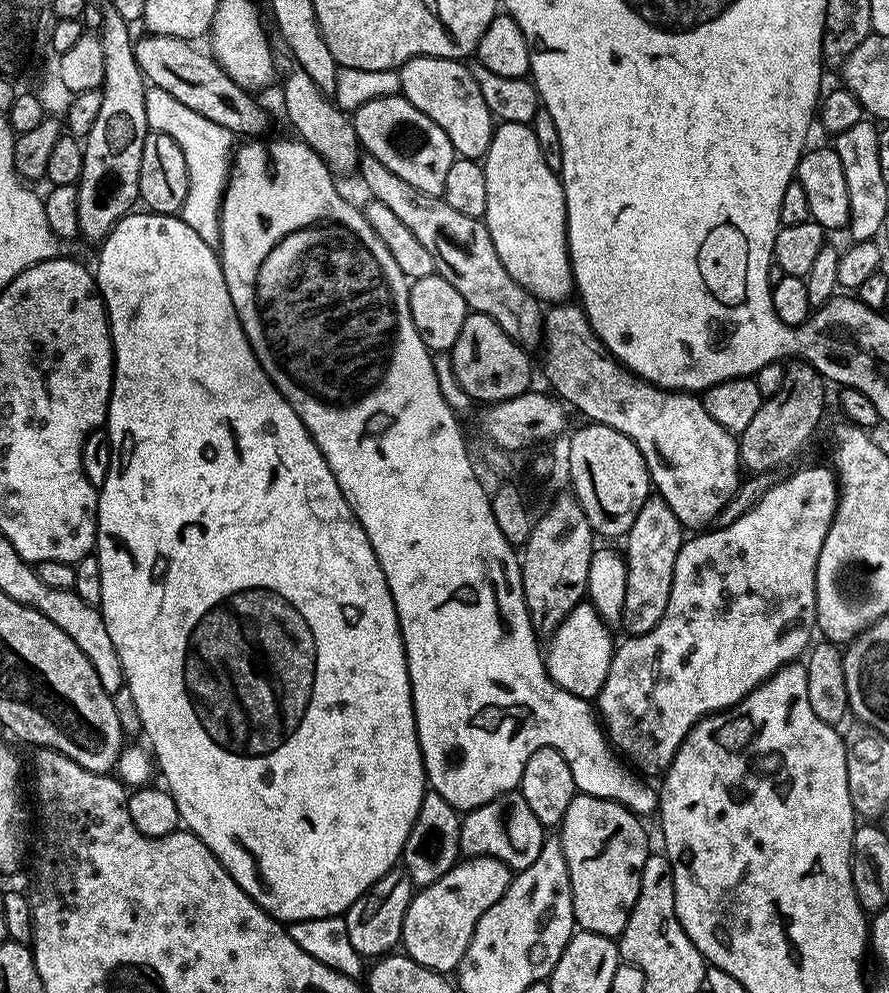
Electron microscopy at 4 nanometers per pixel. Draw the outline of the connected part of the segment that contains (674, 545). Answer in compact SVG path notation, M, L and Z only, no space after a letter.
M650 496L646 503L643 504L642 510L638 512L638 516L634 520L634 526L631 527L630 531L626 533L624 542L626 542L626 550L624 549L624 557L627 562L627 578L626 578L626 599L623 603L623 618L621 620L620 626L621 629L625 629L625 633L631 636L644 636L650 630L657 625L661 620L662 614L665 613L666 605L669 602L670 598L670 588L673 585L673 574L674 574L674 564L677 562L678 550L681 549L681 546L684 544L686 539L686 533L683 530L684 524L683 521L677 518L677 515L674 514L673 510L665 500L661 499L659 496Z

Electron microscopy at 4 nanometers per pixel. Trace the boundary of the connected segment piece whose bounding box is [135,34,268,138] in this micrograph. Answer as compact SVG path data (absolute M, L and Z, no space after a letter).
M144 34L135 41L138 66L142 70L145 81L151 87L166 90L170 98L178 98L182 106L190 106L202 118L210 118L210 122L218 122L218 126L226 126L240 138L260 138L268 128L268 112L255 100L253 93L247 88L238 86L216 57L204 52L191 40L174 38L173 36L154 36Z

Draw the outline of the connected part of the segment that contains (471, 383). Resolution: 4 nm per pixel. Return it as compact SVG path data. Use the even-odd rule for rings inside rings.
M469 311L468 317L462 322L462 330L458 330L458 338L450 350L450 355L454 374L458 378L462 390L466 390L466 394L472 397L473 401L485 400L484 404L488 406L500 404L506 399L518 397L533 387L532 360L528 357L531 356L529 349L514 342L514 338L510 338L510 334L506 334L506 330L502 330L502 326L498 326L498 322L494 322L494 318L481 312Z

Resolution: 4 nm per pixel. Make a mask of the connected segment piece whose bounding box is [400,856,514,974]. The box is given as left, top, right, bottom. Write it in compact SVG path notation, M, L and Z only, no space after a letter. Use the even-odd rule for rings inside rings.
M493 856L461 859L446 874L442 874L438 882L419 889L413 895L410 906L406 910L406 918L400 935L403 951L410 958L414 958L414 962L430 970L445 974L455 973L466 954L466 946L470 946L470 938L478 926L478 918L482 918L482 914L486 914L486 910L490 910L490 906L494 906L494 902L498 902L502 894L506 894L513 875L513 869L507 868L501 860Z

